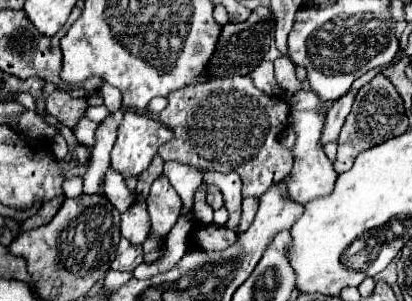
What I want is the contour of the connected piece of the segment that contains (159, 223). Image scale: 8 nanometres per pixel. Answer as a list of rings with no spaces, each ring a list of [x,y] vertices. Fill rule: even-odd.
[[[165,176],[153,182],[145,202],[147,202],[149,218],[151,218],[149,238],[163,240],[169,234],[169,230],[177,224],[179,216],[183,214],[183,202]]]

